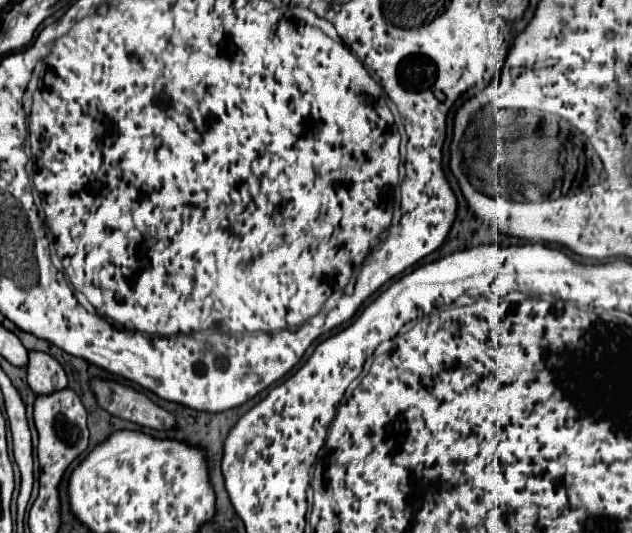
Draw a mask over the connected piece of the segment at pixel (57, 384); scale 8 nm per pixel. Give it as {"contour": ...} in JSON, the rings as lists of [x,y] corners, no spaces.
{"contour":[[[40,351],[30,353],[30,365],[26,367],[26,371],[28,371],[28,385],[36,395],[62,391],[68,387],[68,379],[62,365],[46,353]]]}

